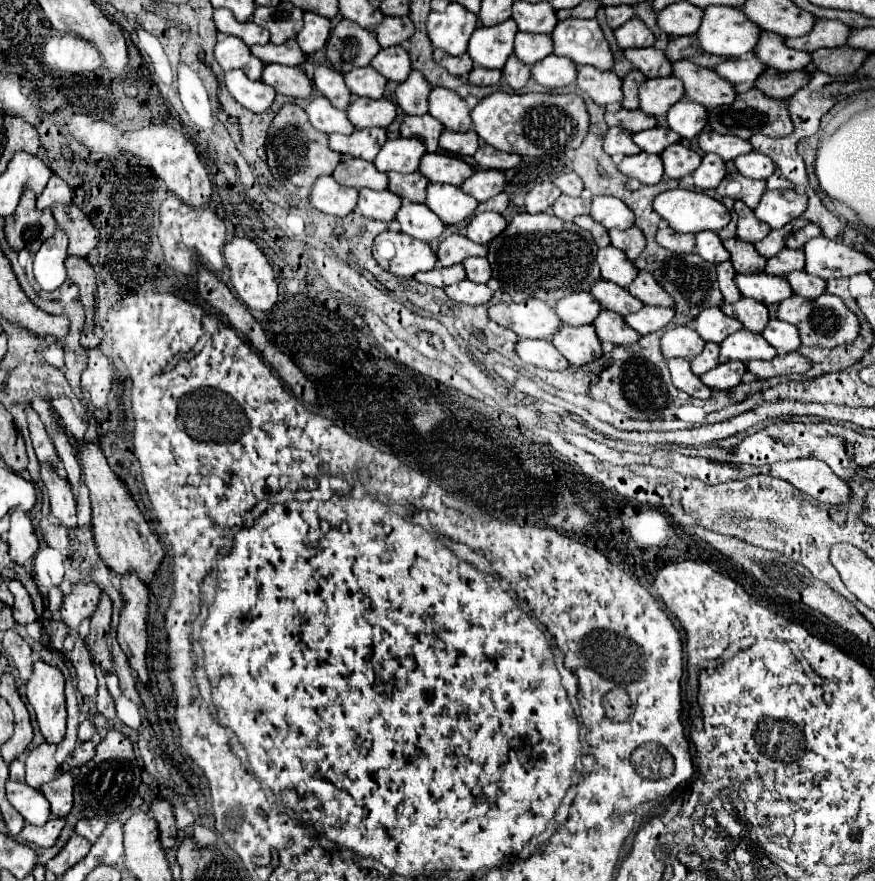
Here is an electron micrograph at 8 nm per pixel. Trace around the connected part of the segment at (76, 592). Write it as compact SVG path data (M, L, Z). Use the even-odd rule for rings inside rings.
M78 582L64 598L64 604L60 608L62 624L66 624L70 630L78 630L82 620L88 620L94 616L100 596L102 596L102 590L94 582Z

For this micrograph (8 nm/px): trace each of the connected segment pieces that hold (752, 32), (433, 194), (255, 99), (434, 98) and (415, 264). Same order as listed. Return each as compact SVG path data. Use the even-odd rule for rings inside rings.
M708 6L696 32L704 52L740 58L752 52L760 30L738 10L728 6Z
M430 184L426 188L426 202L424 202L444 224L458 224L466 216L474 212L478 202L466 196L458 186L442 186Z
M242 70L224 72L224 84L226 84L228 92L232 94L232 98L252 112L268 110L276 96L272 86L268 86L264 82L248 80L246 74L242 74Z
M432 88L428 104L430 104L428 114L440 120L446 130L468 132L472 128L470 110L466 108L464 100L458 98L458 94L454 94L452 90Z
M392 230L376 236L372 254L384 270L396 276L414 276L436 266L436 254L426 242Z

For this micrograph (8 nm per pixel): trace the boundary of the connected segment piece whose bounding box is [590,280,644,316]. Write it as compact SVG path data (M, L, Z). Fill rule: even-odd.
M598 280L594 282L590 294L600 302L602 308L606 310L612 310L612 312L618 312L620 316L626 316L630 312L636 312L640 310L644 304L634 298L626 288L622 286L616 286L612 282L606 282L606 280Z

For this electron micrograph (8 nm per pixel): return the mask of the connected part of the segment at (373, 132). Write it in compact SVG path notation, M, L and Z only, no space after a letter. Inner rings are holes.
M366 128L366 130L354 130L350 136L330 134L328 148L338 154L372 160L384 142L386 142L384 128Z

